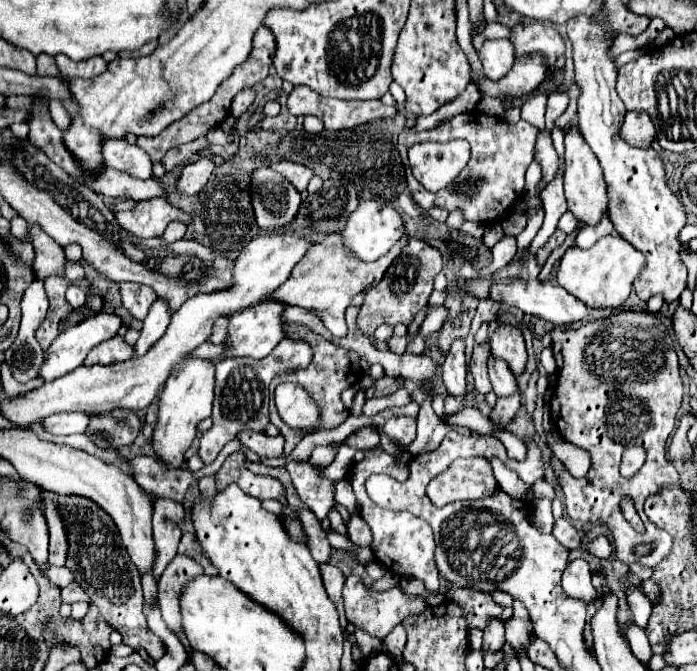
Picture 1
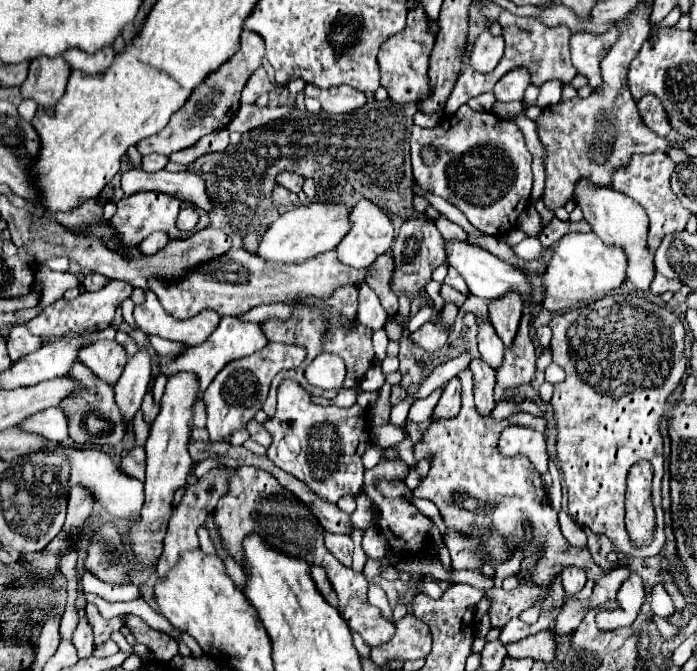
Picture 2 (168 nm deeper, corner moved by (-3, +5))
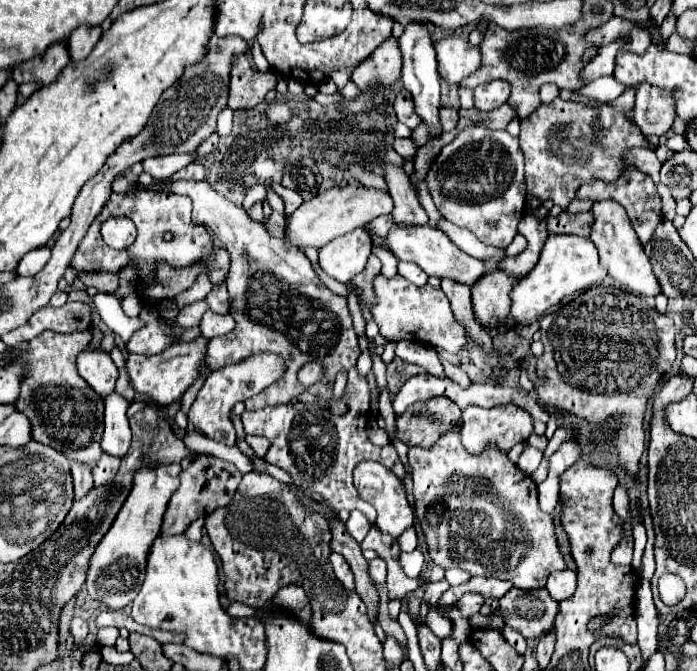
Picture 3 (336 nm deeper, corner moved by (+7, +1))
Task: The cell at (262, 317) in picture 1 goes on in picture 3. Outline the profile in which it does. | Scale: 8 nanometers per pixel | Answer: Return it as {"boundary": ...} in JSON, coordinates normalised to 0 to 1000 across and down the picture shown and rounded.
{"boundary":[[[287,499],[273,511],[255,508],[238,523],[218,532],[184,529],[181,544],[184,544],[184,559],[192,571],[192,580],[198,586],[215,589],[230,604],[244,604],[247,598],[261,592],[270,583],[270,577],[287,562],[287,550],[296,547],[296,520],[298,520],[298,505]]]}

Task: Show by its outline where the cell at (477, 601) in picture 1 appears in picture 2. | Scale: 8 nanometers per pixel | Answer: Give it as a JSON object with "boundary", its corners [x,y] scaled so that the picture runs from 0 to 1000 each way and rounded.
{"boundary":[[[743,872],[735,881],[723,881],[714,875],[700,878],[700,890],[706,890],[703,905],[703,934],[723,934],[732,923],[743,920],[752,908],[763,905],[775,890],[789,893],[789,881],[763,872]]]}

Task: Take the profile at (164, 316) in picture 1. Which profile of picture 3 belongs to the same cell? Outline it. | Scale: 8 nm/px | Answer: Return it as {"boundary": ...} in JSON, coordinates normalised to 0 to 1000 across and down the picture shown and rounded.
{"boundary":[[[158,586],[149,592],[152,604],[152,636],[146,648],[146,672],[164,681],[175,681],[187,666],[187,636],[181,613],[187,607],[187,598],[172,586]]]}

